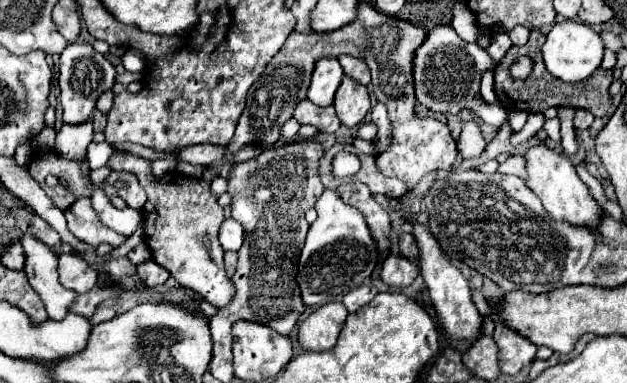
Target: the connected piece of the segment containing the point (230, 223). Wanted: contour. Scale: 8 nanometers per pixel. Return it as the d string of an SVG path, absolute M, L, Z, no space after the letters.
M235 219L223 221L221 231L219 231L219 241L225 251L239 251L239 247L243 245L243 237L245 237L245 231L239 221Z

